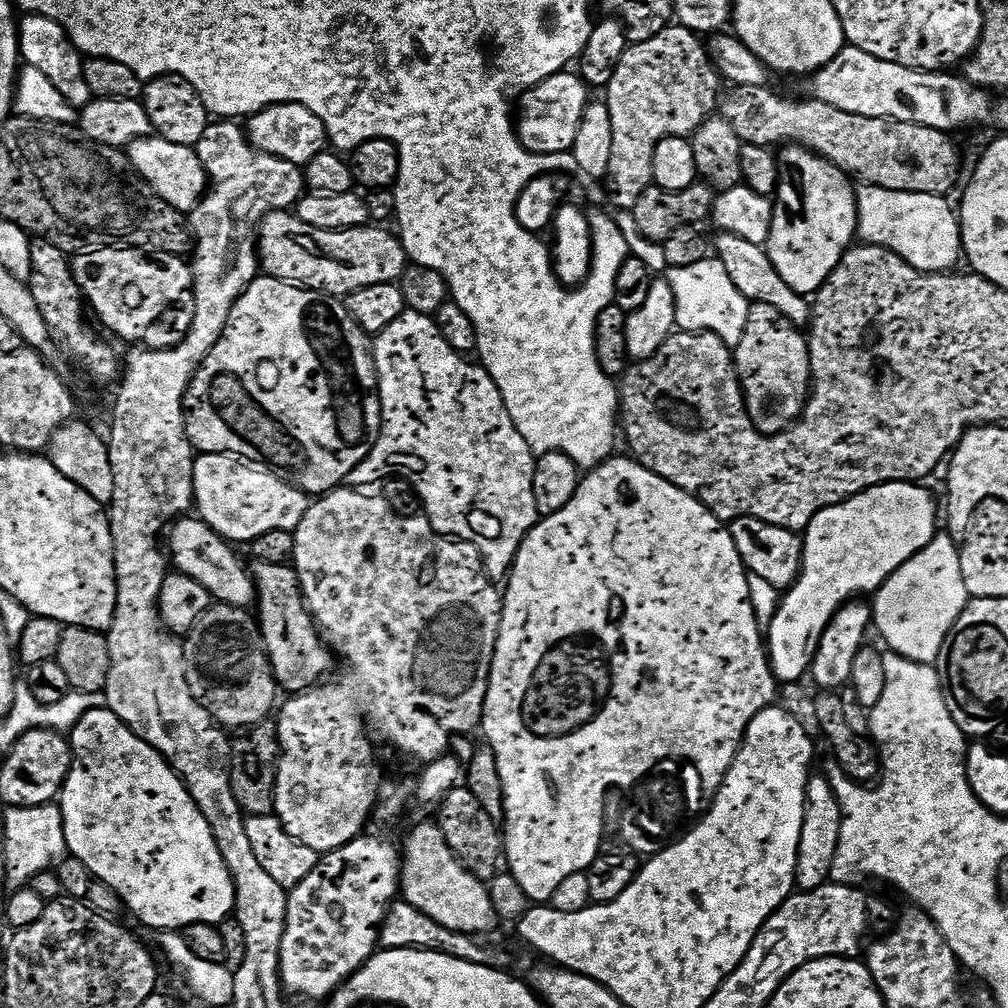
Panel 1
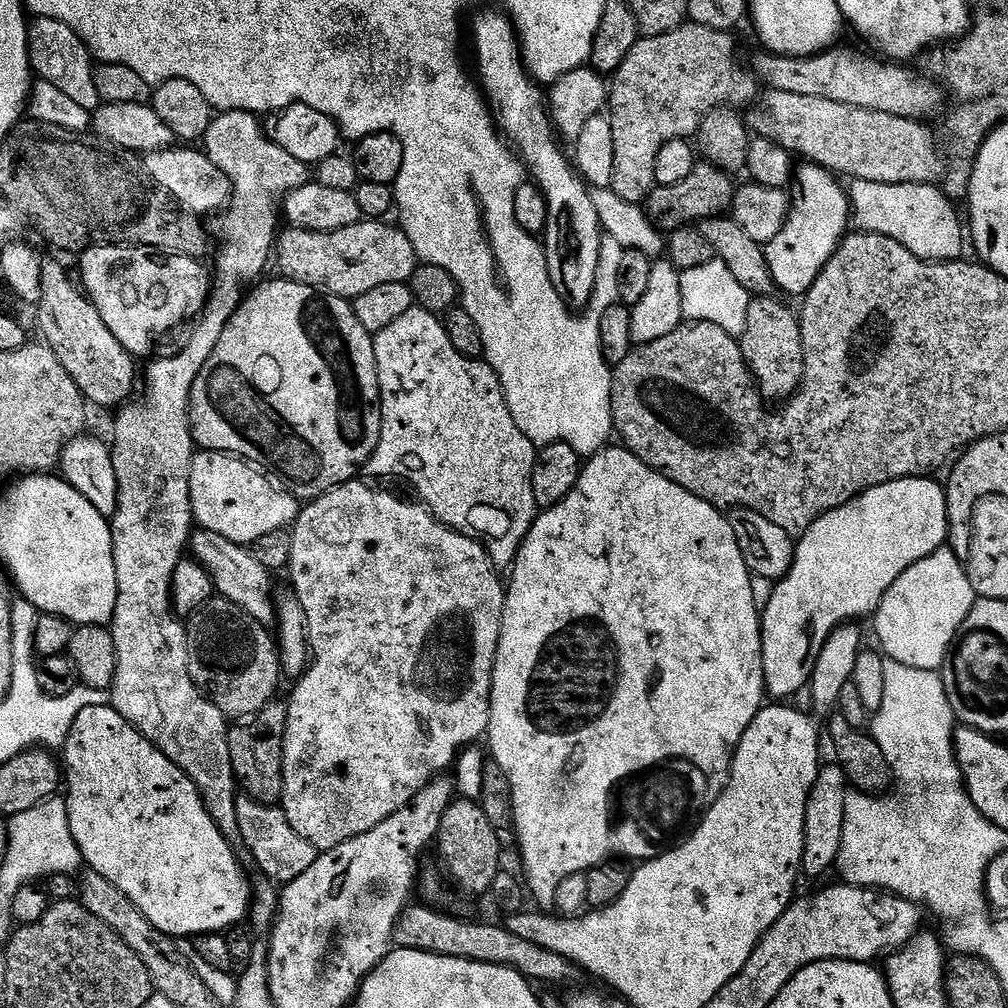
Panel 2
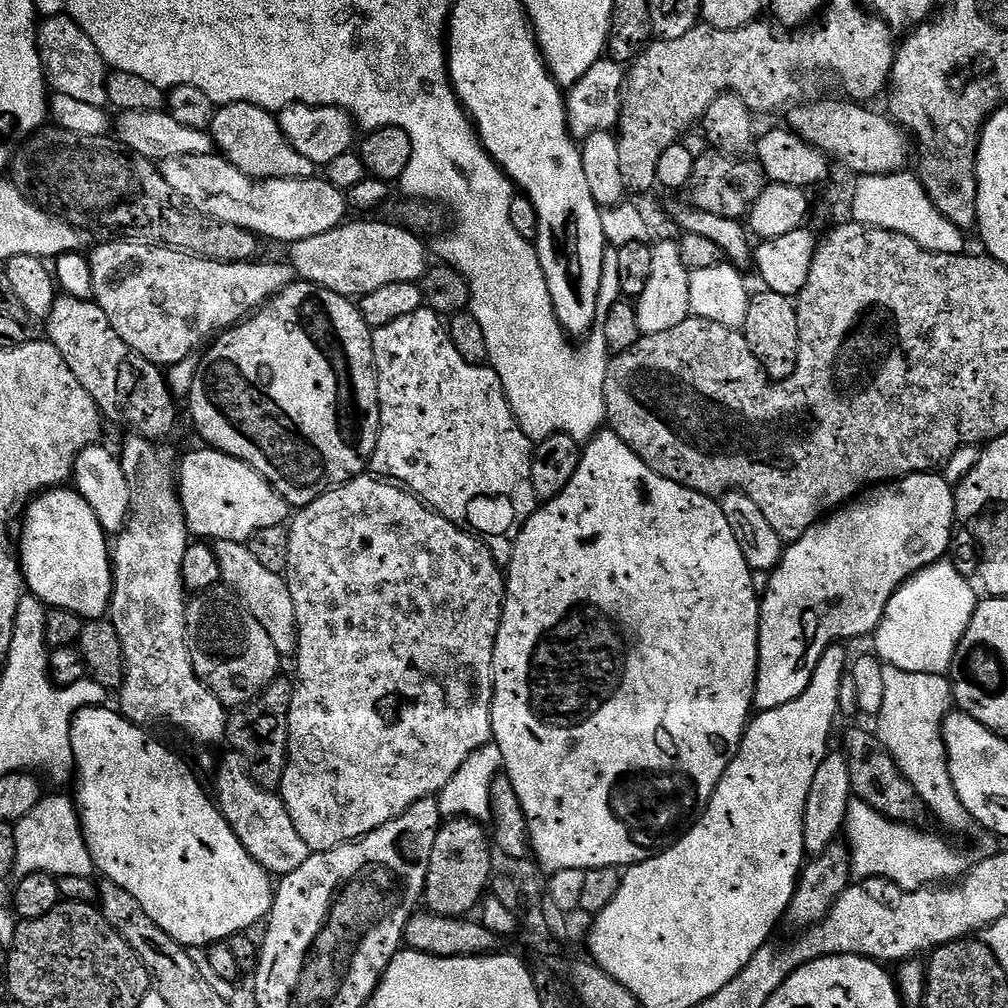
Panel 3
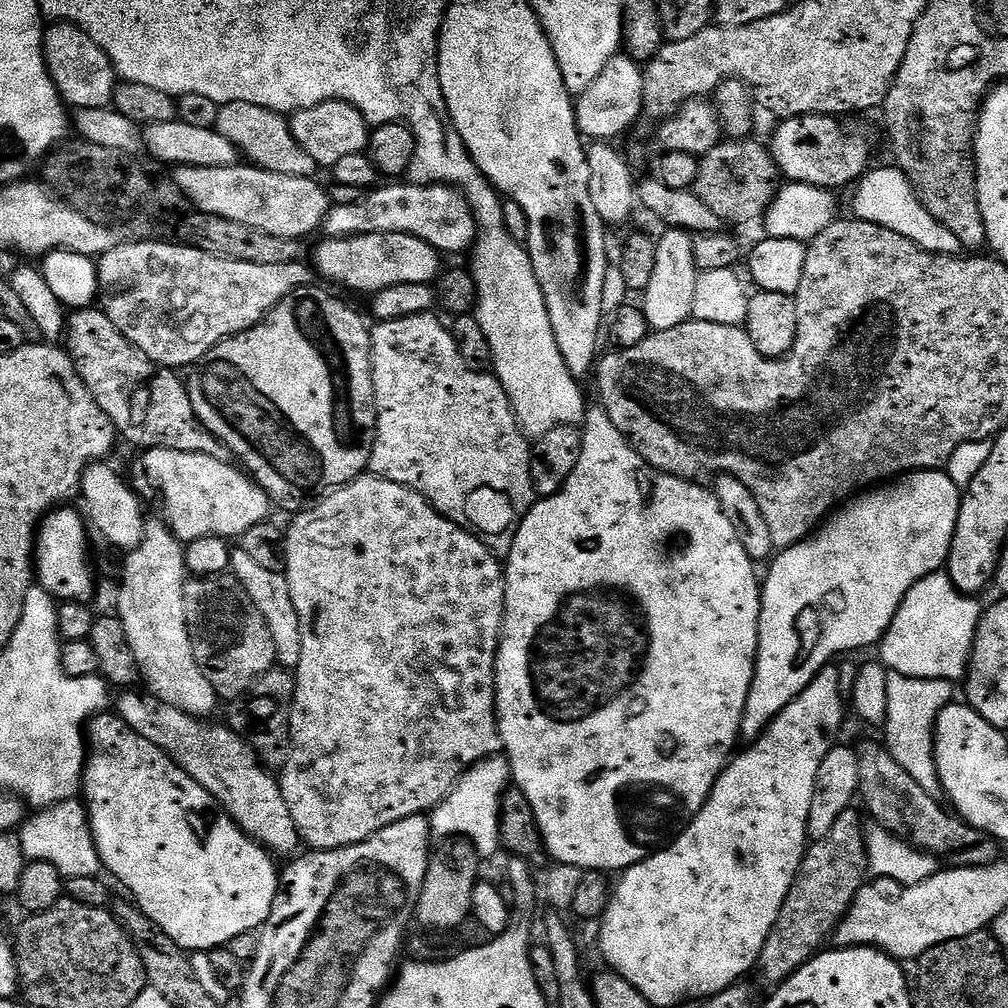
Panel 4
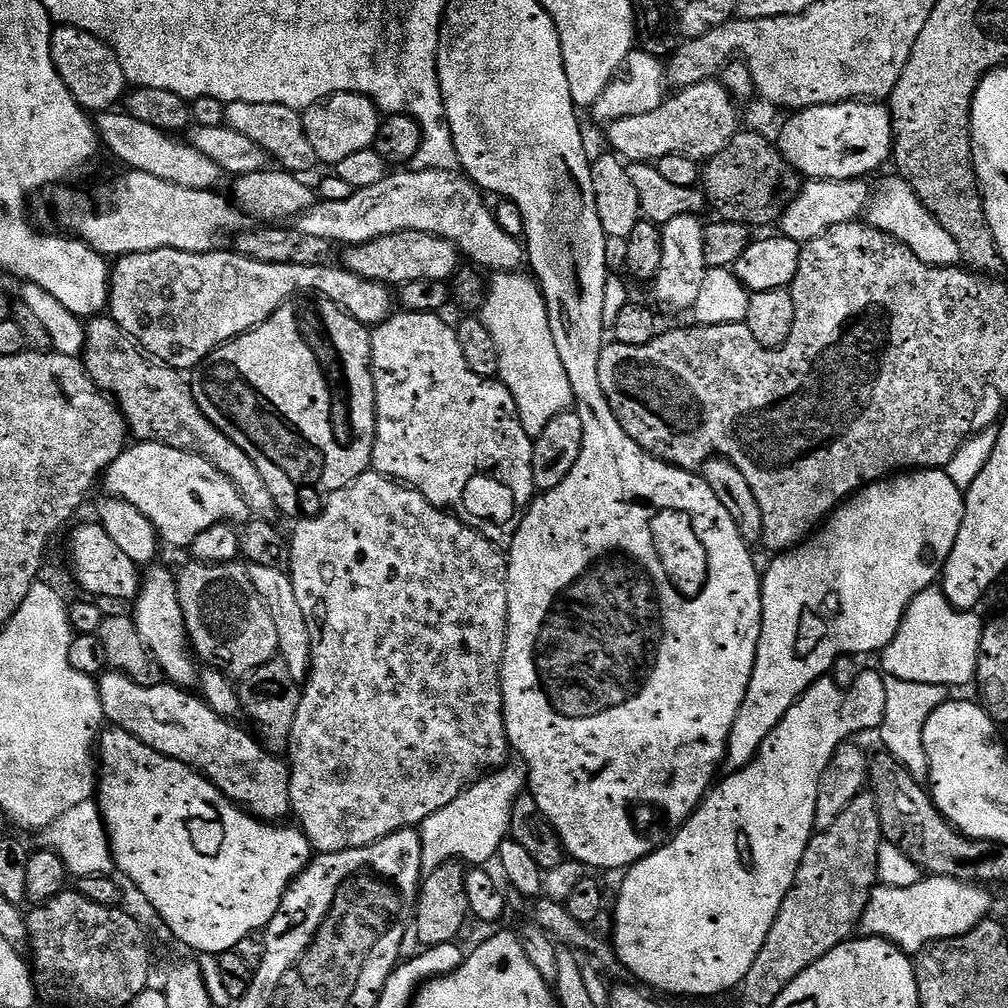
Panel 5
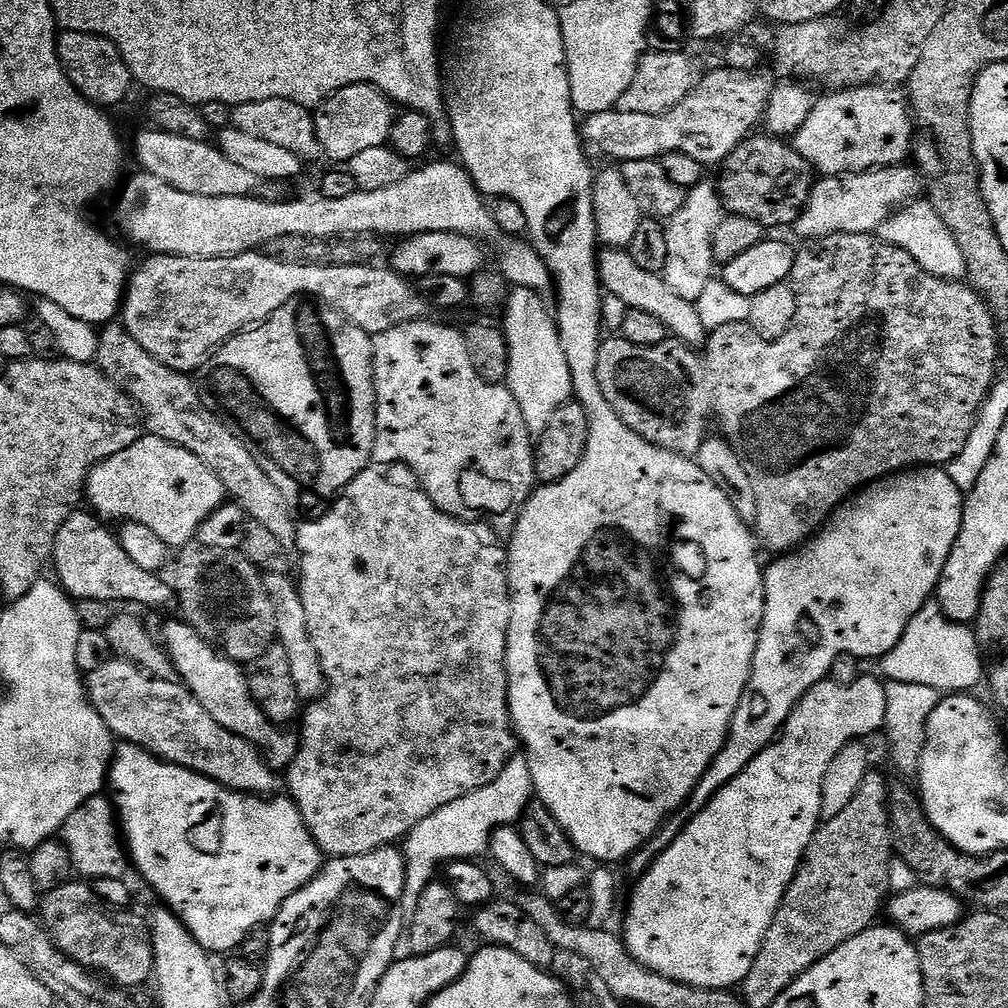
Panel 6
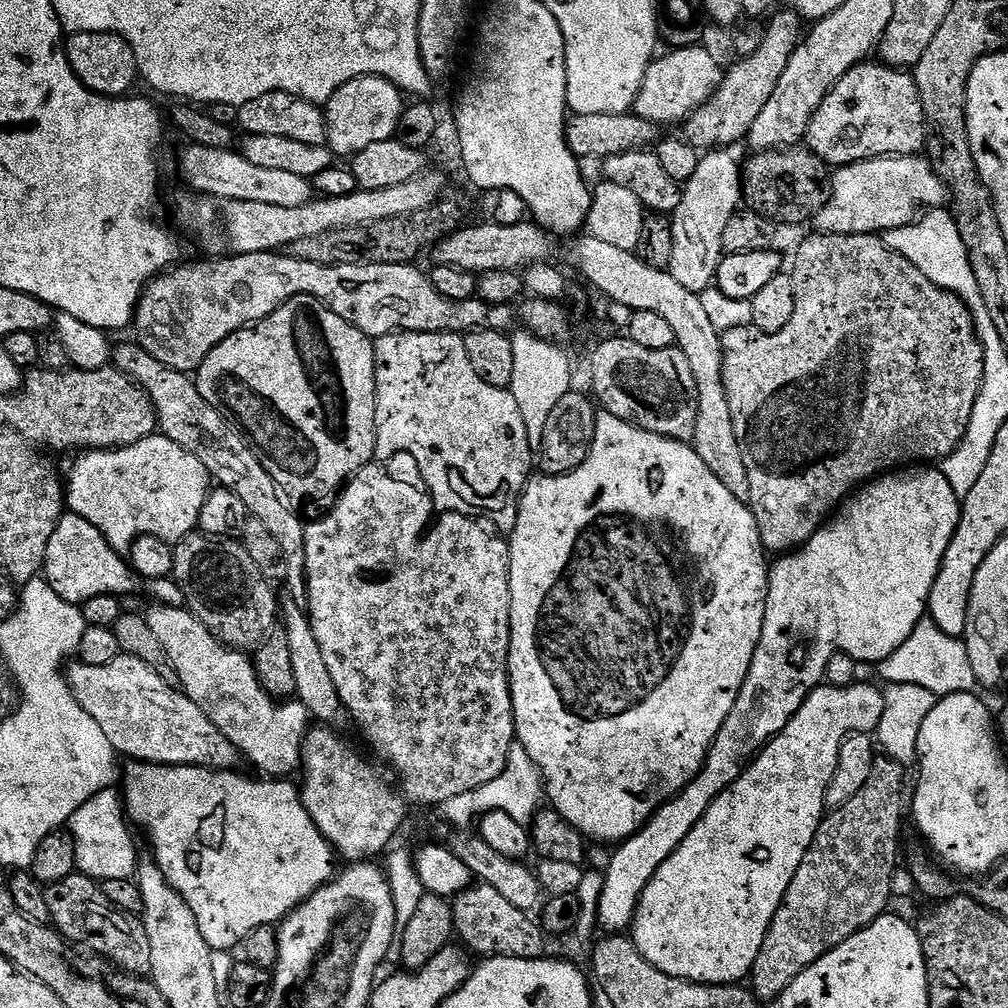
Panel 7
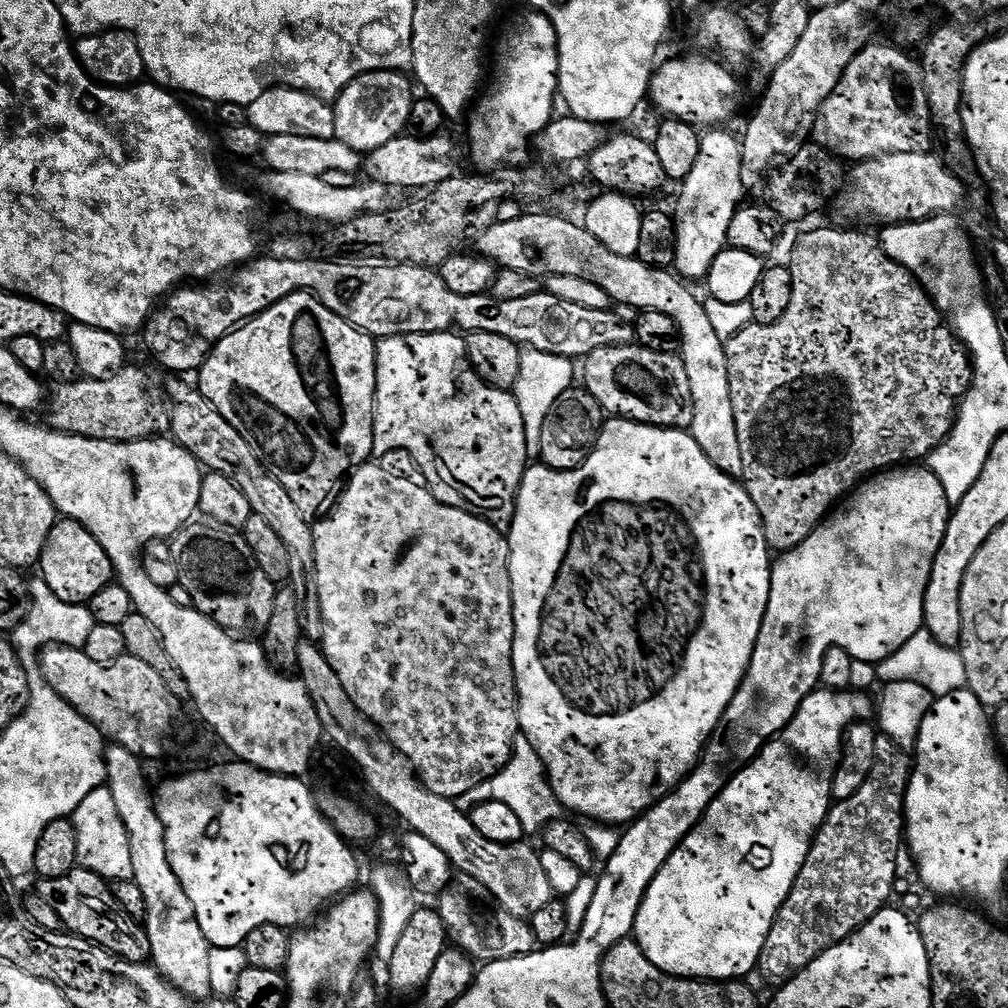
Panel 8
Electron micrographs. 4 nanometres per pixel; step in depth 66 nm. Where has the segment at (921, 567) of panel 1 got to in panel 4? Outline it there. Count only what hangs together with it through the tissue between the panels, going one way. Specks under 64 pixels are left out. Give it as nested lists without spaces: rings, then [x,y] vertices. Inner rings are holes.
[[[943,571],[922,578],[906,594],[894,622],[890,622],[880,641],[879,663],[888,672],[910,678],[963,681],[982,615],[982,607],[976,600],[979,599],[959,592]]]

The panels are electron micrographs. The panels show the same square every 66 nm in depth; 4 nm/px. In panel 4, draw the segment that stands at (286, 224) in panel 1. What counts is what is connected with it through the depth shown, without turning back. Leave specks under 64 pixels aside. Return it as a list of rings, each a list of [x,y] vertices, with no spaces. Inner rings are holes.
[[[358,234],[321,239],[316,253],[310,256],[315,275],[332,284],[341,284],[352,292],[375,294],[386,286],[432,284],[442,271],[441,253],[434,246],[410,234]]]

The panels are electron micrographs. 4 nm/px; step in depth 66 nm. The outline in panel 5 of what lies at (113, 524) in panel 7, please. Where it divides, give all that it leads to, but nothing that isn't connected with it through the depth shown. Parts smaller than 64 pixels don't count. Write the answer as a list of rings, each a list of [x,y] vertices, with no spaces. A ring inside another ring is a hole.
[[[133,443],[125,447],[124,453],[108,467],[108,471],[102,477],[102,484],[108,487],[107,495],[112,498],[125,500],[130,506],[134,506],[146,514],[146,518],[155,526],[156,535],[161,541],[168,544],[177,544],[178,547],[187,549],[202,534],[202,530],[210,530],[210,526],[225,522],[244,522],[249,519],[250,511],[242,494],[206,458],[195,456],[192,452],[174,450],[165,444]]]

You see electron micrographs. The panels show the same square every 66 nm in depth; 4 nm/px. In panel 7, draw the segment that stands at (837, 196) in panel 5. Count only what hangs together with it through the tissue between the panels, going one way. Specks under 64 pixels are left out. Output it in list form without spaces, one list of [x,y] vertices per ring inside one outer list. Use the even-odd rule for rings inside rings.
[[[923,155],[879,156],[873,160],[859,160],[837,167],[830,176],[828,200],[814,217],[815,231],[825,236],[870,236],[883,234],[912,224],[929,210],[940,210],[949,199],[948,189],[934,170],[931,160]]]

